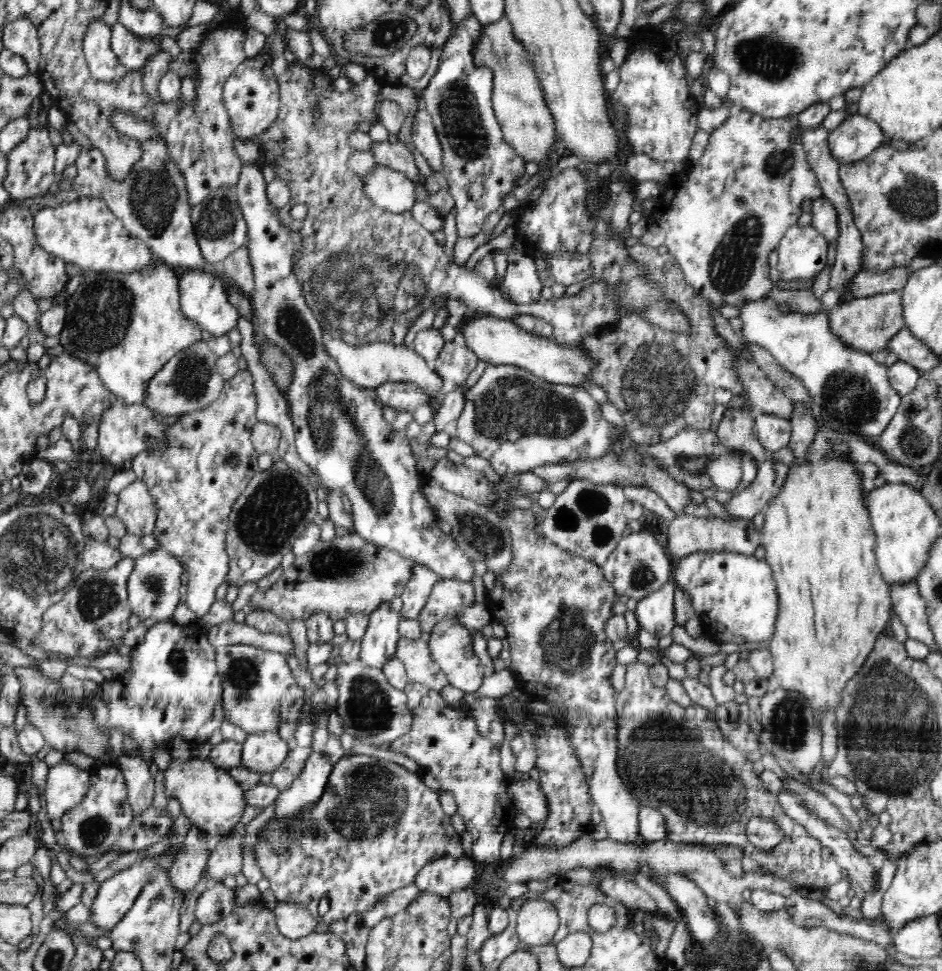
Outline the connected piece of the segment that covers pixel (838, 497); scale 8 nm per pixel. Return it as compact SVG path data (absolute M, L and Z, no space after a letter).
M841 457L826 458L818 460L816 464L792 468L786 484L782 486L780 494L770 502L768 510L764 512L764 532L761 533L761 544L765 551L765 561L770 565L776 583L779 605L777 606L777 618L775 629L769 643L769 652L773 656L773 686L791 690L803 694L817 714L817 720L821 720L826 708L836 710L839 704L839 696L842 693L843 685L851 677L855 676L860 666L874 649L875 641L883 634L889 633L890 620L893 616L893 602L890 598L889 585L883 579L880 568L878 568L875 553L875 534L871 525L869 510L867 508L864 487L862 485L862 473L858 470L860 465L852 461L841 460Z

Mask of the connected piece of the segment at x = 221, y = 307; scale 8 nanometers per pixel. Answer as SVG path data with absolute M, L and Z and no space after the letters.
M192 270L178 276L178 292L182 312L193 320L201 330L208 330L212 336L230 334L237 327L238 311L228 301L227 285L220 277L215 277L206 270Z

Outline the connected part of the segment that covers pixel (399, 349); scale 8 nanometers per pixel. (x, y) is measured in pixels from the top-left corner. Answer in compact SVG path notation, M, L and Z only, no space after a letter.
M324 338L326 349L332 355L334 361L338 362L338 368L342 370L342 376L353 381L366 389L376 389L385 383L412 383L423 392L428 399L428 405L434 410L434 415L441 410L443 402L438 397L443 385L440 376L422 359L411 346L396 345L391 342L368 343L362 347L350 346L340 339Z

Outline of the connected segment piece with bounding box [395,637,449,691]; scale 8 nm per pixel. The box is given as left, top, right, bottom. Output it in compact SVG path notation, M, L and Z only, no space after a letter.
M401 637L395 657L403 662L409 681L417 681L438 691L449 684L440 665L432 659L429 645L420 638L410 640Z

